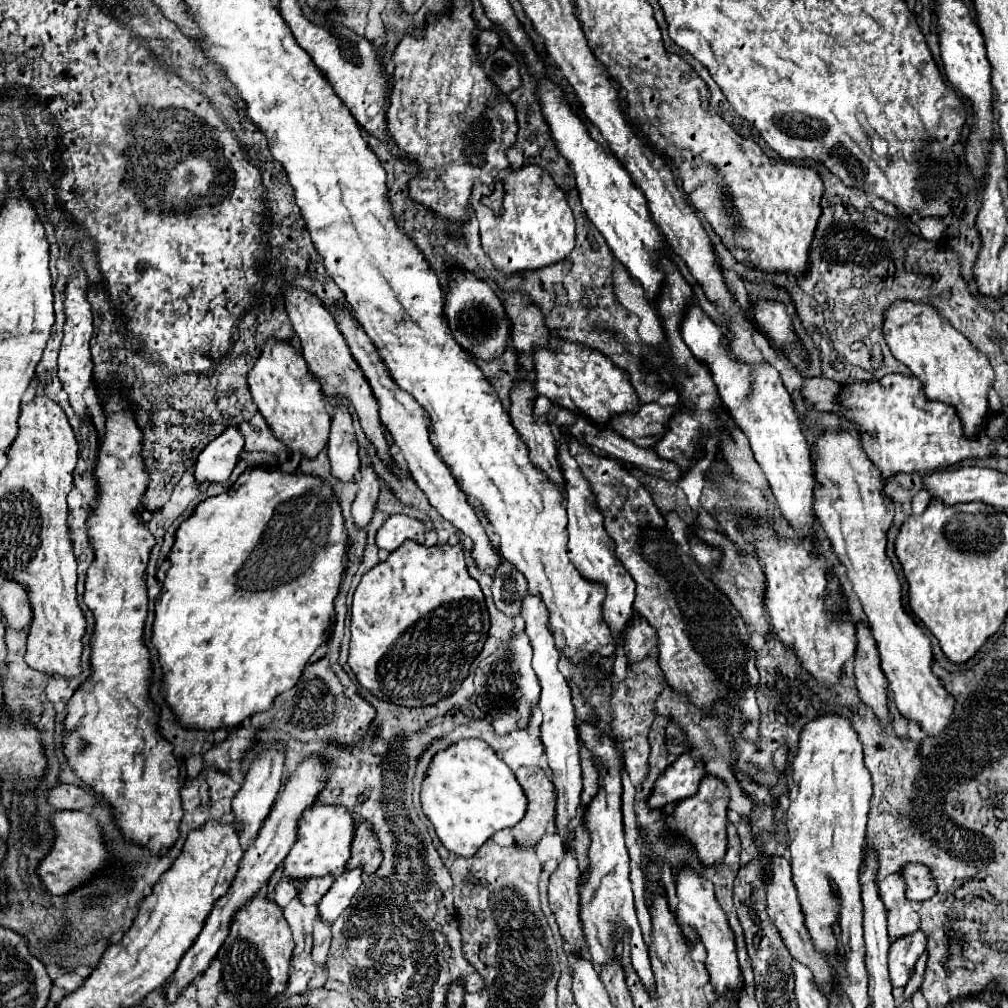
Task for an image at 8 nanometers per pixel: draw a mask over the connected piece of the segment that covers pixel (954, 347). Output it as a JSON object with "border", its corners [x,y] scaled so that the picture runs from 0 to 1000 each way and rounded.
{"border":[[[893,299],[879,309],[877,332],[885,352],[913,376],[921,398],[933,398],[948,406],[958,434],[968,436],[980,420],[980,388],[986,378],[986,366],[978,352],[970,348],[940,318],[933,316],[929,307],[917,301]]]}

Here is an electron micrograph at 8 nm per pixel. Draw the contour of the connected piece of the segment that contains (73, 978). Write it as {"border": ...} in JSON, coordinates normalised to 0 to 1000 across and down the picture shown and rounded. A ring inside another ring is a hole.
{"border":[[[69,963],[69,965],[63,965],[63,967],[60,967],[58,971],[54,971],[54,977],[65,981],[65,985],[71,985],[73,981],[77,981],[77,979],[81,977],[81,973],[83,973],[83,971],[81,971],[77,965]]]}

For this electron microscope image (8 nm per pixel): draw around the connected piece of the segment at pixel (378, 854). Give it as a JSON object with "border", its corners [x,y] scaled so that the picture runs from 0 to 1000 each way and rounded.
{"border":[[[357,816],[353,820],[351,832],[349,832],[349,848],[345,852],[343,864],[345,862],[359,862],[359,872],[365,872],[377,858],[379,854],[379,844],[375,840],[375,834],[367,822],[365,816]]]}

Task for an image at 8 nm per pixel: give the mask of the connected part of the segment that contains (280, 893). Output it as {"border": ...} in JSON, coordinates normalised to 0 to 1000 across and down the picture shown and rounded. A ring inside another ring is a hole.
{"border":[[[280,872],[276,878],[274,878],[274,896],[276,900],[284,900],[292,890],[296,890],[296,882],[292,880],[292,876],[288,872]]]}

